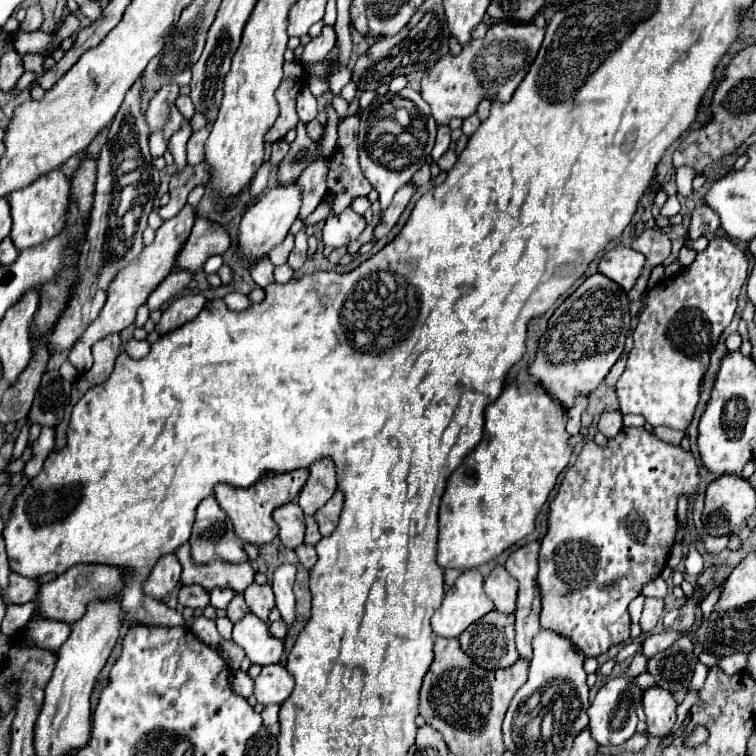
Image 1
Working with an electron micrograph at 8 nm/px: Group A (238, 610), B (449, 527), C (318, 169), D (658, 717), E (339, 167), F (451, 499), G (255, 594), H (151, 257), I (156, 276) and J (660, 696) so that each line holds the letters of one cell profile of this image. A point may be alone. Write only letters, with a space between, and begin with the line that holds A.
A
B F
C
D J
E
G
H I

